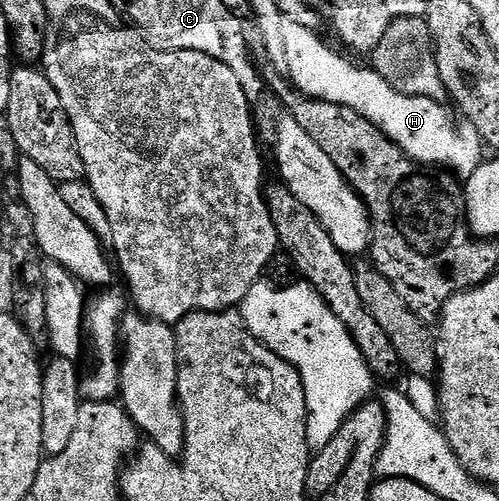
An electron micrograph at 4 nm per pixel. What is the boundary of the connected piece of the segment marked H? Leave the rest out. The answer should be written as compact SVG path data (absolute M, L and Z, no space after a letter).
M288 19L283 23L283 40L287 46L289 68L287 76L293 82L294 89L306 93L316 101L351 107L351 111L375 123L375 127L383 130L418 165L440 167L452 171L461 179L468 179L480 167L483 160L481 136L475 132L460 133L453 122L454 114L449 114L442 102L403 95L393 89L391 83L387 83L387 79L383 79L383 75L376 73L372 67L360 69L348 61L350 58L344 52L336 53L331 46L324 45L319 34L317 29L308 29Z

